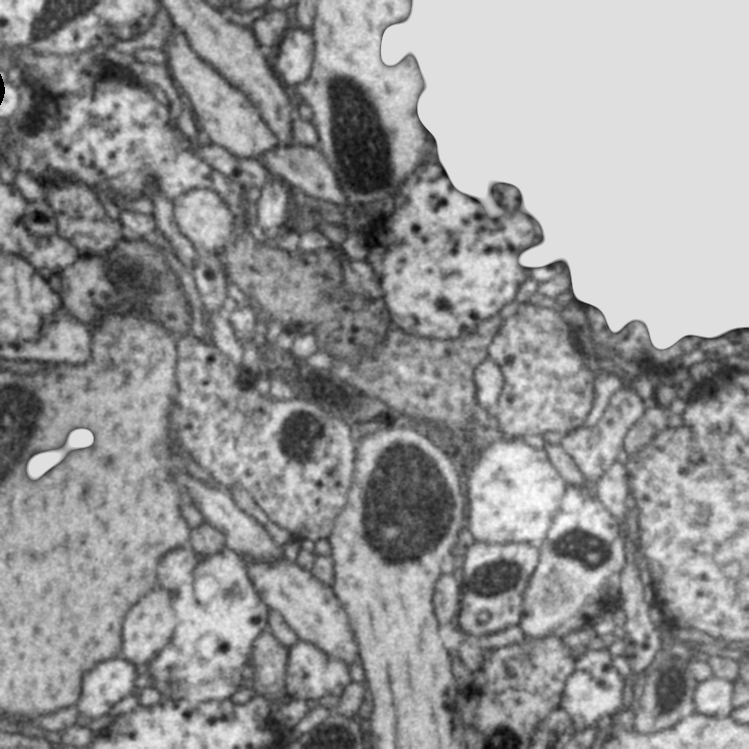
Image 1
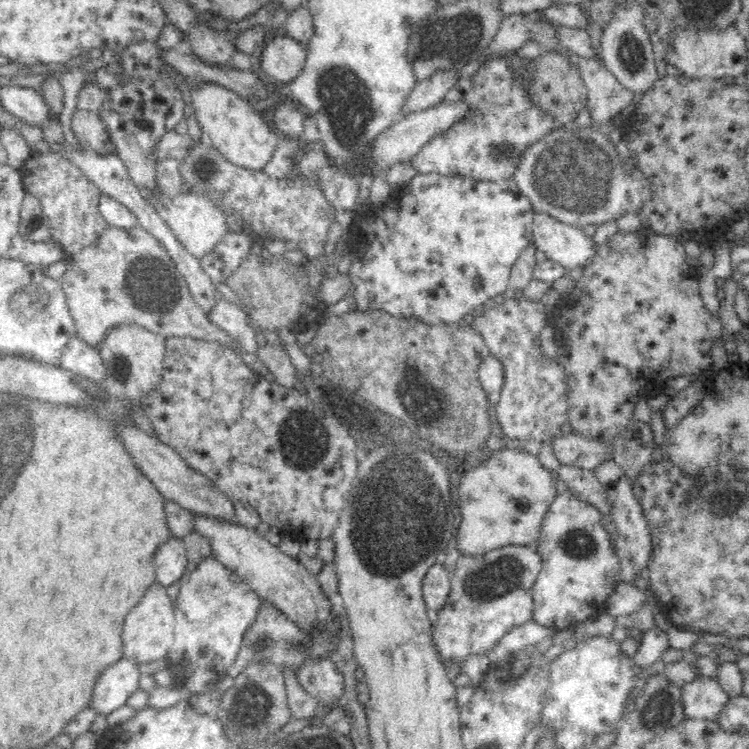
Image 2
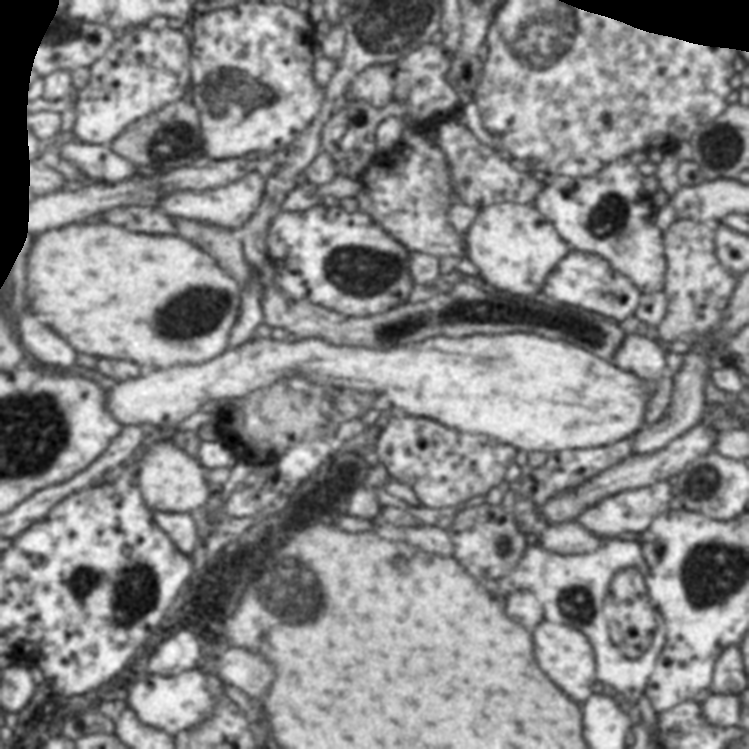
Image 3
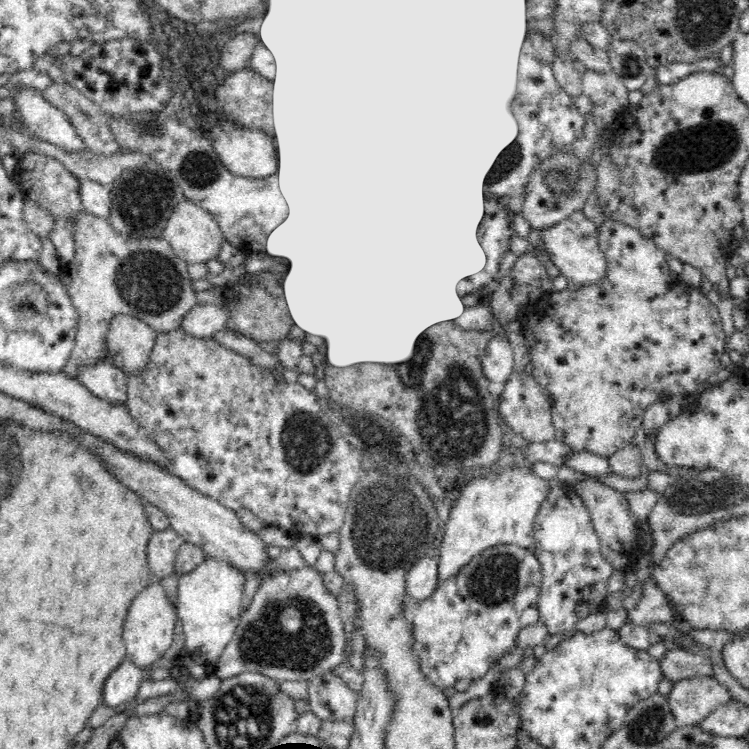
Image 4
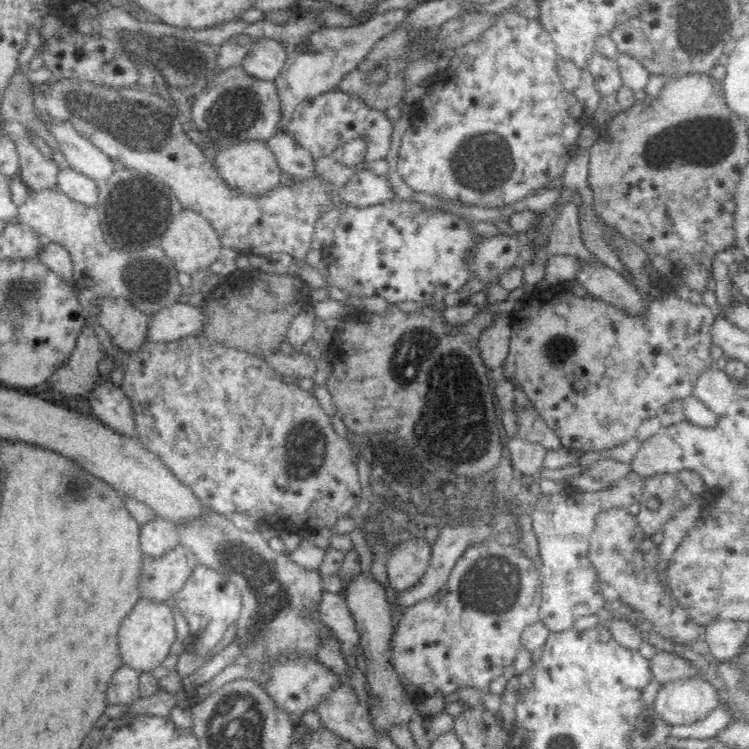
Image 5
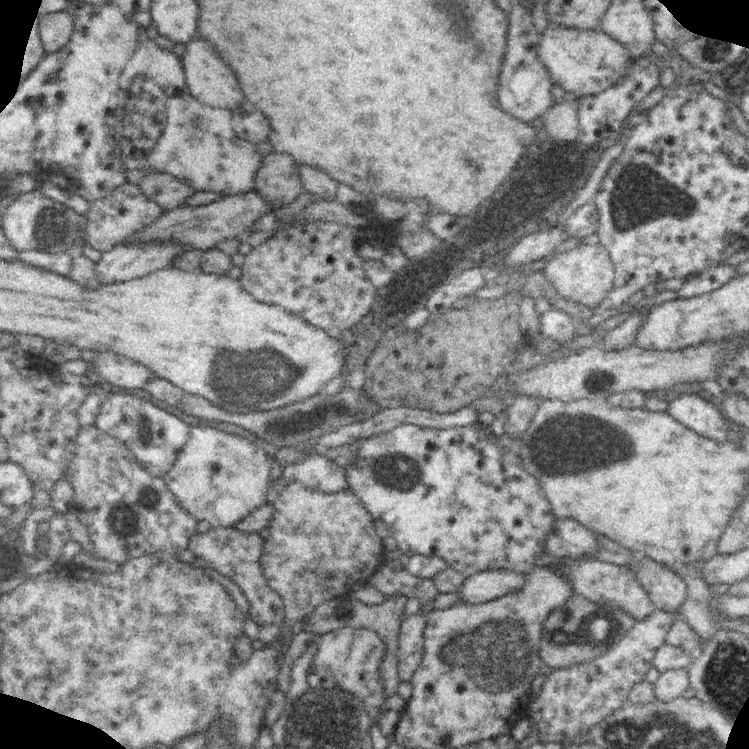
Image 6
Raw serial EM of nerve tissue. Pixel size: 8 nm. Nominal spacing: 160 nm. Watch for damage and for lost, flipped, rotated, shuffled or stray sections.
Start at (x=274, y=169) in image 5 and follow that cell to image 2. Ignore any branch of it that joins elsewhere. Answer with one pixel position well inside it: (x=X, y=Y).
(x=239, y=133)

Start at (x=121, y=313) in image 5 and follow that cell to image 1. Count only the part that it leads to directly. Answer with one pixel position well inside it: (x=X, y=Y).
(x=49, y=518)

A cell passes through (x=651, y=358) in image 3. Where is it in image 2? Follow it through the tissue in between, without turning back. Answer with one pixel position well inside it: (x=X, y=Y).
(x=437, y=588)

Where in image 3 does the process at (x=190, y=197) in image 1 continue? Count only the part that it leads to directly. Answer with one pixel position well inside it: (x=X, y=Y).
(x=170, y=480)

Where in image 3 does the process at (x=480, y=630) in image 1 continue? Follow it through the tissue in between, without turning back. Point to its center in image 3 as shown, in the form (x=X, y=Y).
(x=585, y=279)

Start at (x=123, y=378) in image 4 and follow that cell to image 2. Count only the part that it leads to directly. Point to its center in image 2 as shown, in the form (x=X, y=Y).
(x=82, y=360)

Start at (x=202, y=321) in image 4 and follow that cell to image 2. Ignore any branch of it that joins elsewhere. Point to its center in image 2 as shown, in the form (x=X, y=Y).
(x=225, y=315)

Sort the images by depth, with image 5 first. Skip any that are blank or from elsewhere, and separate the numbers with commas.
5, 4, 2, 1, 6, 3

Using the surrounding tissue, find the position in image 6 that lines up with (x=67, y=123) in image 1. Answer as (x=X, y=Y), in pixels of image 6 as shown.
(x=712, y=165)

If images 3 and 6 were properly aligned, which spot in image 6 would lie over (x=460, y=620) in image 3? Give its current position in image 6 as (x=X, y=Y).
(x=315, y=121)

